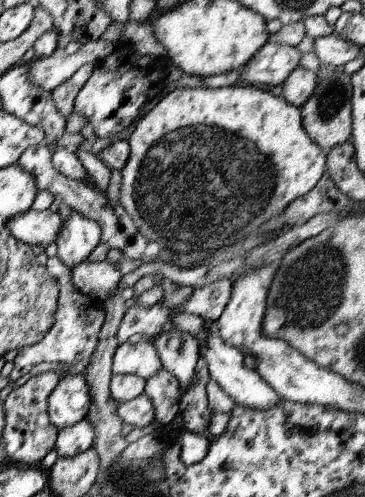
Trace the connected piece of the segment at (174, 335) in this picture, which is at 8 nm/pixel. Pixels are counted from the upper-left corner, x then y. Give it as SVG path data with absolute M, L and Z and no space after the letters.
M178 329L164 332L154 340L154 344L159 352L163 370L177 379L182 396L182 393L186 393L193 386L197 361L201 356L194 332L191 329L184 332Z

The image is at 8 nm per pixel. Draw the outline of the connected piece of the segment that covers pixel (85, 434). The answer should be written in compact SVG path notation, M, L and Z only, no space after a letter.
M87 419L75 426L59 430L55 450L58 457L72 457L88 451L95 444L95 429Z

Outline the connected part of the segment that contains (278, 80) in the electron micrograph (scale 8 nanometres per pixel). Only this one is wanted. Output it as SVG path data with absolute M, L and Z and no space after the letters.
M268 43L246 67L240 69L239 82L277 91L278 86L299 67L302 54L295 47Z

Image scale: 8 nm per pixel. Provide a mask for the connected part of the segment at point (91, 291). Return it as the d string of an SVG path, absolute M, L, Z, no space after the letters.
M83 261L71 270L75 288L84 295L100 302L108 299L117 291L121 272L108 262Z

